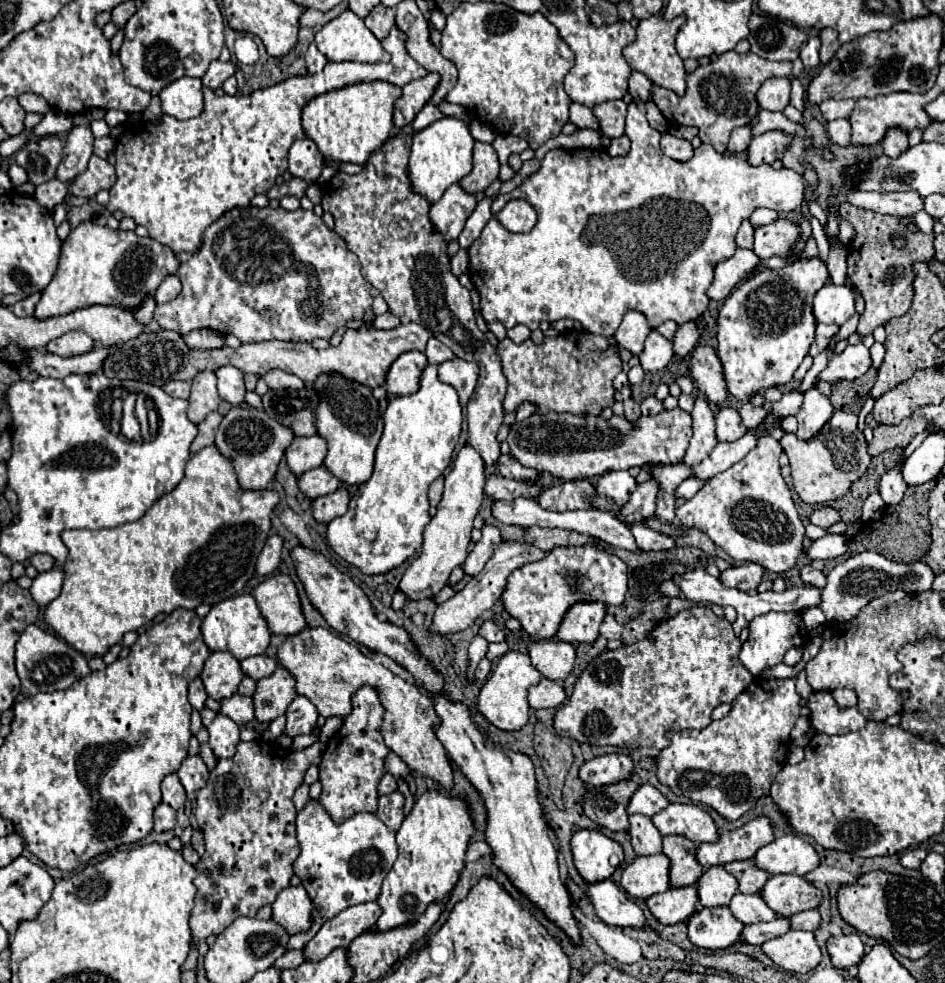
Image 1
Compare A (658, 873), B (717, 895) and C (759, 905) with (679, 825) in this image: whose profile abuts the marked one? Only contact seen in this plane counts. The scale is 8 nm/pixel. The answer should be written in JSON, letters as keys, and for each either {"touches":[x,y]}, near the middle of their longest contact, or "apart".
{"A":"apart","B":"apart","C":"apart"}

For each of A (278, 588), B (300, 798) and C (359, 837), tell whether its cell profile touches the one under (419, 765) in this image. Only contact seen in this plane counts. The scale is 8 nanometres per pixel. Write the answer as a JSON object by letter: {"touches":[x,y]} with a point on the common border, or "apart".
{"A":{"touches":[297,632]},"B":"apart","C":"apart"}

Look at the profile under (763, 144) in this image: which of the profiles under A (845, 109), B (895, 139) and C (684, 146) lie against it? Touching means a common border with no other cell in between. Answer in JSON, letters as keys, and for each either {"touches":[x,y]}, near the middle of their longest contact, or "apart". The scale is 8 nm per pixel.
{"A":"apart","B":"apart","C":"apart"}

